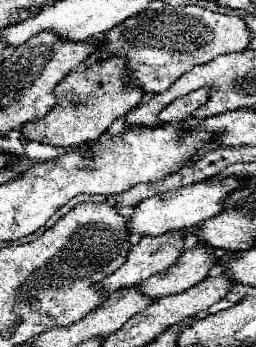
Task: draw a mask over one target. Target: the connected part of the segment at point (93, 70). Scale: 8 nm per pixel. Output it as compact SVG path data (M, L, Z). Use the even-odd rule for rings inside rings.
M113 56L107 60L97 60L87 68L69 72L65 80L57 86L55 94L57 94L57 104L53 106L53 110L39 120L27 122L21 132L29 140L67 148L89 140L97 140L113 124L115 118L133 110L141 102L145 92L139 90L139 86L129 84L127 58Z

